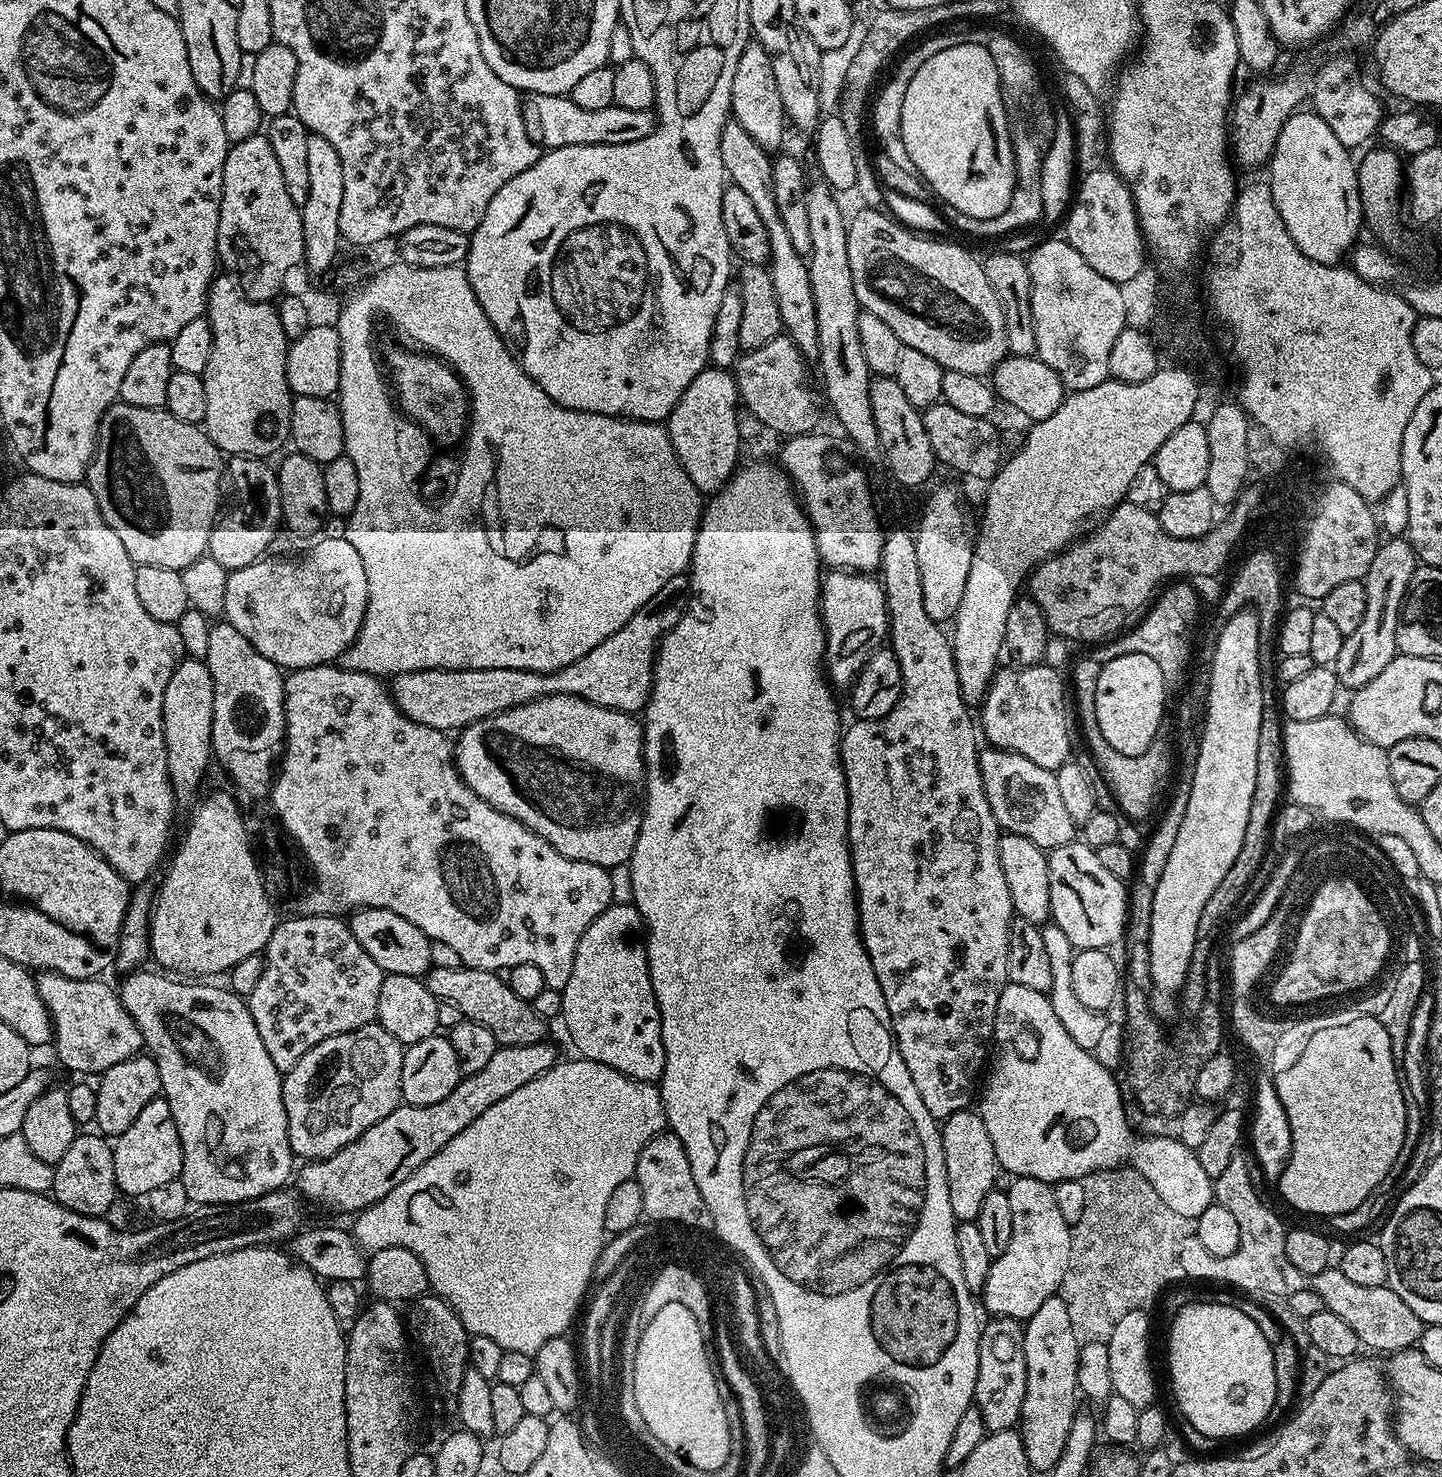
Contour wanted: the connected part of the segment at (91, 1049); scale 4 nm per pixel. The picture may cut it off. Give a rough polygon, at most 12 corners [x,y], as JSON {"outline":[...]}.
{"outline":[[41,971],[56,1056],[99,1074],[144,1048],[103,979]]}

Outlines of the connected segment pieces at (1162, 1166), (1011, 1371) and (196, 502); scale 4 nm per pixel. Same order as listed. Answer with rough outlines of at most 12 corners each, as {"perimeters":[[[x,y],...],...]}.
{"perimeters":[[[1009,982],[978,1111],[997,1165],[1130,1167],[1195,1222],[1213,1177],[1135,1136],[1113,1069]],[[1024,1324],[980,1329],[972,1395],[988,1432],[1019,1425],[1026,1398]],[[109,406],[86,483],[132,563],[208,551],[226,460],[168,409]]]}

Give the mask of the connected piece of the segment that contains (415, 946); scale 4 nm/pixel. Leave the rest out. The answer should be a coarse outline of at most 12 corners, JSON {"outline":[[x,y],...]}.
{"outline":[[385,908],[347,921],[387,975],[425,977],[433,941]]}

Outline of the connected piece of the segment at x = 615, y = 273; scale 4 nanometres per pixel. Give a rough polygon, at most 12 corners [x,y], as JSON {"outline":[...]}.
{"outline":[[725,101],[547,149],[466,271],[575,412],[667,421],[734,276]]}

